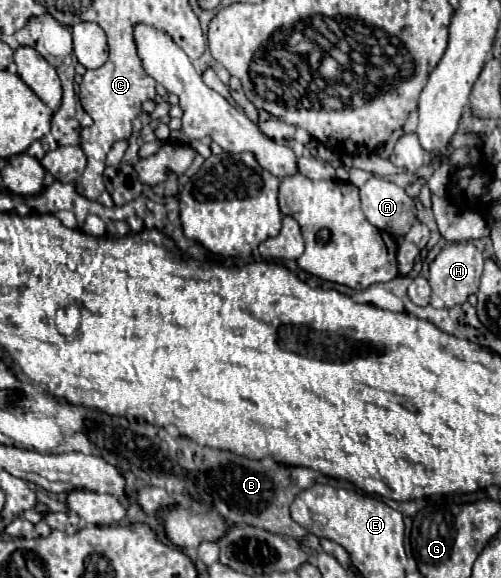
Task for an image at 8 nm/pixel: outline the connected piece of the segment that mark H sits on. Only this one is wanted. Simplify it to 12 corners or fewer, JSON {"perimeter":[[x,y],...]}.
{"perimeter":[[448,244],[430,264],[432,306],[452,308],[478,292],[484,256]]}

